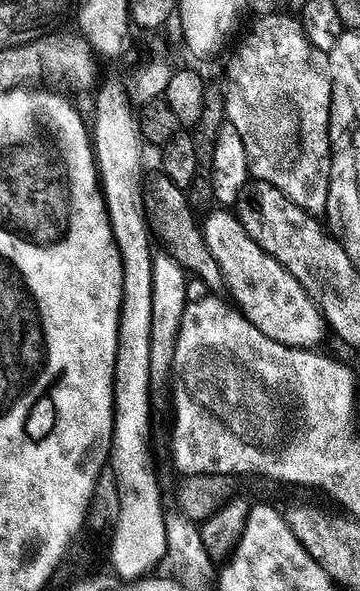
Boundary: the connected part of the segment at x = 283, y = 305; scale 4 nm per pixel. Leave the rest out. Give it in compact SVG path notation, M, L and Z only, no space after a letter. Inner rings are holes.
M244 243L240 247L240 267L244 267L244 279L248 279L248 295L260 311L252 317L257 327L270 338L288 347L312 349L320 342L326 332L326 320L319 302L303 287L296 275L286 268L279 258L267 255L257 243Z

